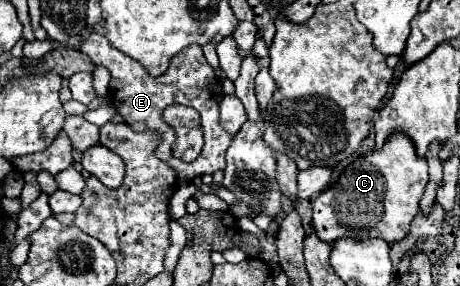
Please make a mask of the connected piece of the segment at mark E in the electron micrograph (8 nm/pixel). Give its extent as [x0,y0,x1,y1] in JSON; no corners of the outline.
[81,32,233,180]

